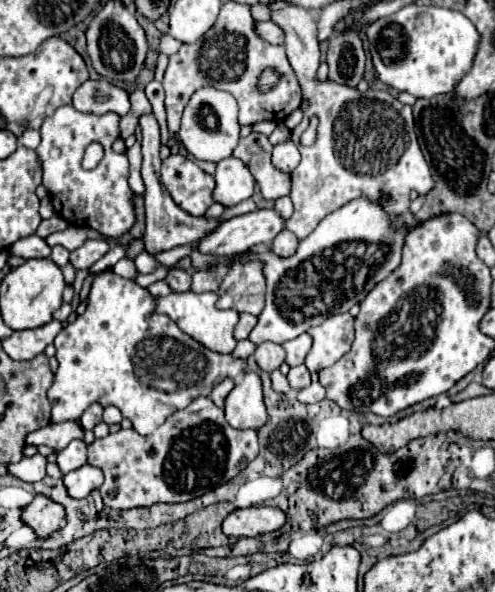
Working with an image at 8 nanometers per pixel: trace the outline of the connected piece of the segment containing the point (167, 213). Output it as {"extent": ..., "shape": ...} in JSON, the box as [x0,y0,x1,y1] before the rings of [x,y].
{"extent":[140,112,218,254],"shape":[[[152,112],[140,116],[140,128],[142,128],[142,154],[144,154],[144,162],[142,162],[142,178],[144,178],[145,185],[145,232],[142,236],[144,250],[148,254],[158,254],[158,252],[182,246],[182,244],[194,244],[202,236],[206,236],[210,230],[214,230],[218,220],[188,216],[188,212],[184,212],[180,206],[174,204],[174,200],[168,196],[166,188],[160,184],[160,156],[158,156],[160,128],[158,128],[158,122]]]}

